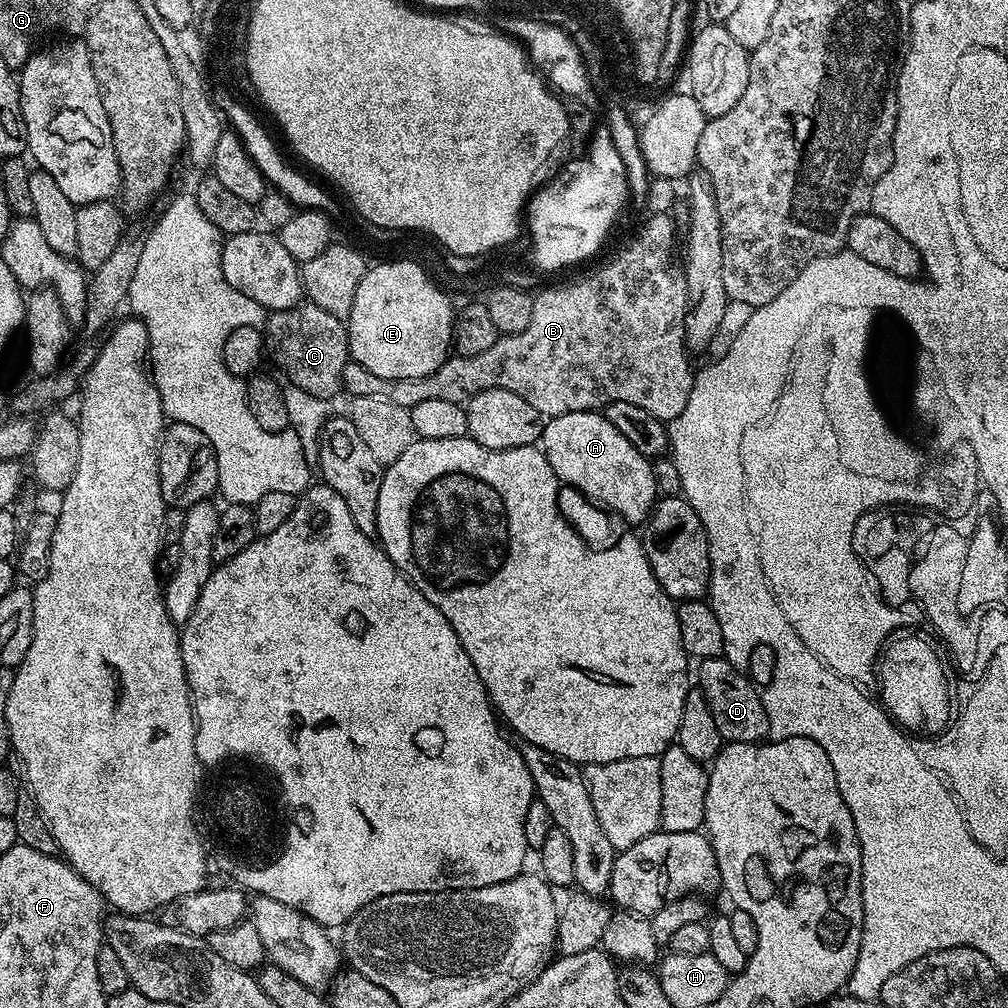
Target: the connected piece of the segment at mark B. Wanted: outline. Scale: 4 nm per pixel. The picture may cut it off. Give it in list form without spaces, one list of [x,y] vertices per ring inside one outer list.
[[[669,213],[649,215],[647,217],[648,225],[645,228],[638,229],[636,237],[625,248],[618,249],[601,268],[596,268],[593,272],[578,277],[577,280],[564,280],[561,284],[552,284],[549,288],[542,289],[540,293],[535,293],[532,301],[532,313],[530,314],[530,326],[526,326],[526,330],[522,330],[518,334],[501,335],[494,342],[494,346],[490,346],[490,350],[473,356],[449,355],[448,359],[442,362],[442,366],[434,374],[422,378],[402,378],[401,380],[383,380],[378,378],[378,374],[370,374],[370,370],[366,370],[366,366],[350,362],[344,368],[343,391],[345,393],[348,391],[349,397],[361,396],[362,394],[384,395],[386,398],[390,398],[390,402],[398,402],[398,406],[410,410],[414,406],[418,406],[418,402],[426,402],[429,398],[442,398],[445,402],[464,404],[482,390],[505,388],[510,390],[510,394],[518,394],[518,398],[526,398],[526,402],[530,402],[530,406],[534,406],[534,410],[538,410],[541,417],[544,418],[561,416],[567,412],[603,410],[610,402],[634,402],[634,406],[642,406],[642,410],[654,414],[654,418],[665,422],[678,418],[678,414],[682,414],[682,410],[686,410],[686,402],[690,398],[694,367],[692,368],[691,362],[688,361],[690,349],[684,343],[684,323],[688,313],[688,287],[681,269],[677,265],[676,268],[672,265],[672,247],[676,244],[676,224],[671,218],[672,216]]]

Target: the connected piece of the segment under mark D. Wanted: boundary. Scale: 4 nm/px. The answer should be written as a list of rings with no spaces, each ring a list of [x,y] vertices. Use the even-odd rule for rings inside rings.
[[[723,656],[701,660],[695,665],[694,680],[698,691],[706,698],[714,726],[718,726],[720,739],[734,744],[758,744],[768,736],[768,719],[761,689],[736,669]]]

